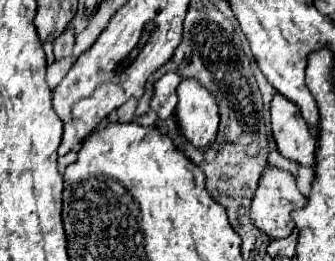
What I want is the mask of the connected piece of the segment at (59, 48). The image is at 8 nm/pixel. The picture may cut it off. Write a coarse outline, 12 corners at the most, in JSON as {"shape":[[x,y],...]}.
{"shape":[[74,30],[66,32],[54,40],[56,60],[72,56]]}

